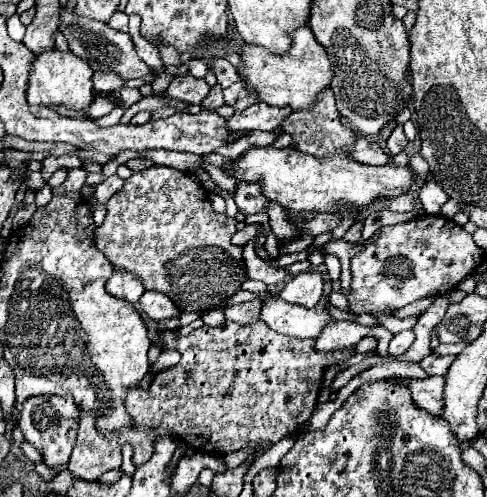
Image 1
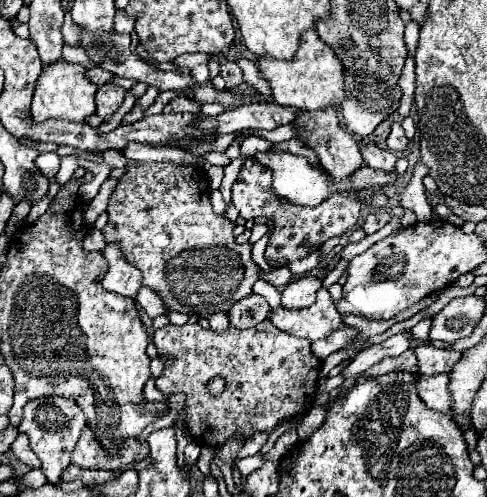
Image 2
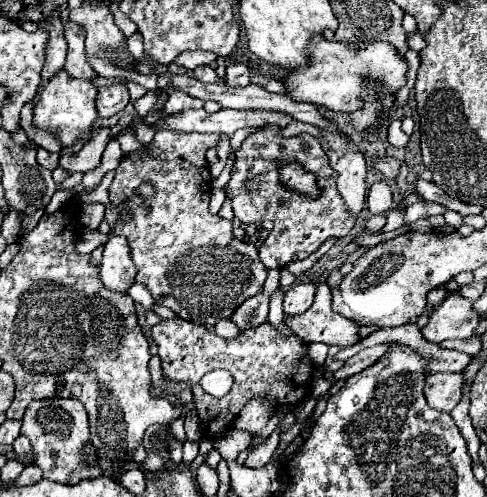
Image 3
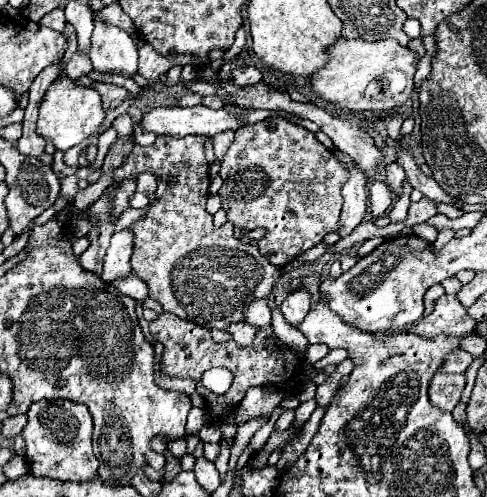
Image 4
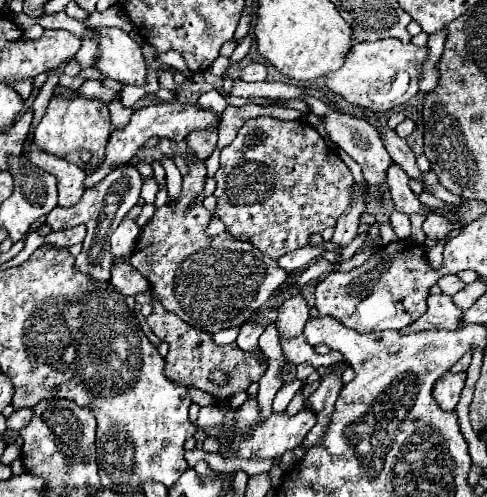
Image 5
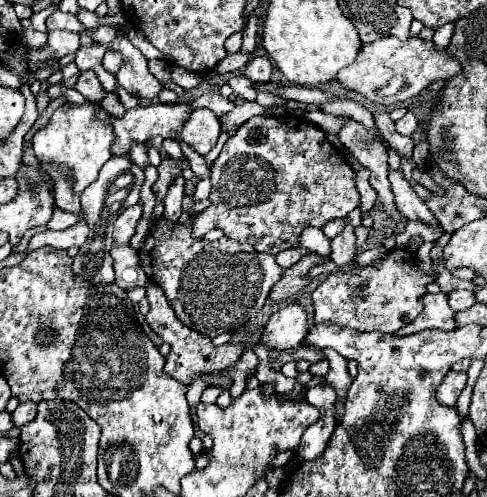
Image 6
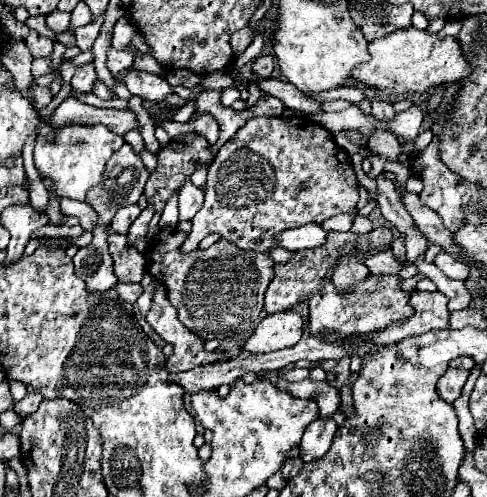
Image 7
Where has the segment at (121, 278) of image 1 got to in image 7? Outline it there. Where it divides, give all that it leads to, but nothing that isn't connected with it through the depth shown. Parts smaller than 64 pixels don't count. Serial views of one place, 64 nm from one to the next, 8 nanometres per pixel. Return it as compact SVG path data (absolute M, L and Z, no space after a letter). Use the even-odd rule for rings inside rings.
M126 204L126 206L118 208L116 216L112 218L112 228L114 228L116 232L120 232L120 234L126 234L128 228L130 228L130 224L138 218L140 212L142 212L142 210L140 210L138 204Z

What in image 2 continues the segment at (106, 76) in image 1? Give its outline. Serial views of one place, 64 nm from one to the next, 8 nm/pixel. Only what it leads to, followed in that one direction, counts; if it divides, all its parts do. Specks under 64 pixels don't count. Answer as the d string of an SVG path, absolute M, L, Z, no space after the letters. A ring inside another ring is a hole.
M96 67L94 69L87 70L86 76L92 83L96 84L96 86L100 88L104 86L104 84L111 83L114 75L100 67Z

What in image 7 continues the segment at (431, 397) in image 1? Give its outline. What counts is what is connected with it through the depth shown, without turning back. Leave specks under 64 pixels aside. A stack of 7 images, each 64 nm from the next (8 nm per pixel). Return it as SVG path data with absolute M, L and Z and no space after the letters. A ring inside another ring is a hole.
M448 368L438 380L438 392L446 402L454 402L460 396L460 390L468 378L468 370L464 368Z

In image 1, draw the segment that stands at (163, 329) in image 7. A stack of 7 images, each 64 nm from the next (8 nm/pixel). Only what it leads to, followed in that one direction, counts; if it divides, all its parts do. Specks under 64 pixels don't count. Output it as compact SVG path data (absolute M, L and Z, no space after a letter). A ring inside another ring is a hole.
M226 320L218 328L202 326L186 336L178 336L178 330L164 330L160 332L160 346L162 350L178 350L182 354L182 360L176 366L158 372L150 384L150 390L139 387L130 389L126 408L130 416L134 416L136 420L136 428L132 428L132 432L112 434L104 438L94 426L96 416L86 414L86 412L80 414L78 438L76 438L76 446L72 450L68 468L82 480L96 480L104 472L120 468L124 444L130 444L134 448L132 462L136 466L148 462L148 456L152 456L152 440L156 440L156 434L164 436L164 432L172 432L172 436L196 448L198 452L220 454L220 456L240 450L248 444L252 444L256 450L266 444L276 444L280 438L294 434L296 430L300 432L308 424L308 418L316 406L324 370L330 364L344 362L352 356L352 348L330 352L330 354L316 352L312 338L300 340L294 336L284 336L272 330L262 320L252 326L238 326Z

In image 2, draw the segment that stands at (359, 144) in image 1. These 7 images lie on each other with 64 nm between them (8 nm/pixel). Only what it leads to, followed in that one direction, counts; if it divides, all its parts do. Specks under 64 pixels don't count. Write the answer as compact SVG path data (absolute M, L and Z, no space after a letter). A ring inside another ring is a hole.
M364 146L364 148L362 148L362 156L364 156L364 162L366 162L370 168L382 170L382 172L394 172L396 162L398 162L398 158L396 158L392 152L380 150L380 148L376 148L376 146Z

